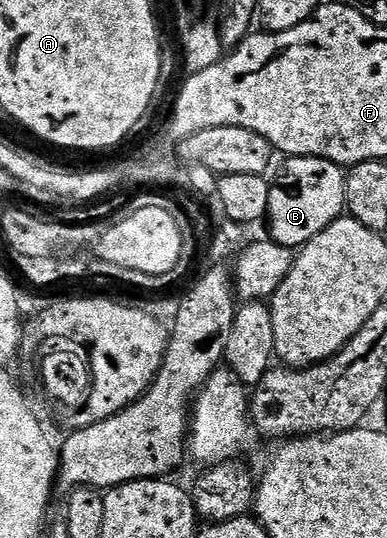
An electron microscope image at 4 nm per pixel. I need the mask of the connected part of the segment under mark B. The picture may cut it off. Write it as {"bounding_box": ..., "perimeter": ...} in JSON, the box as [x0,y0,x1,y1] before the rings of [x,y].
{"bounding_box":[265,157,347,248],"perimeter":[[[288,157],[286,162],[287,170],[291,173],[291,190],[287,186],[272,185],[269,192],[269,208],[267,209],[265,226],[271,229],[270,241],[282,246],[302,248],[309,240],[313,240],[313,236],[317,236],[317,232],[329,228],[329,224],[344,217],[347,210],[347,176],[344,167],[324,158]]]}

